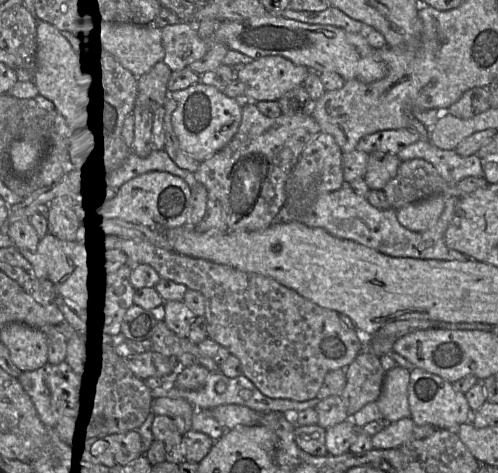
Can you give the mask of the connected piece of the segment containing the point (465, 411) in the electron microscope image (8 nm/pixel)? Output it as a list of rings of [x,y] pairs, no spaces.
[[[418,367],[410,371],[408,402],[411,419],[415,424],[431,425],[442,430],[457,430],[460,425],[469,423],[469,418],[473,413],[465,393],[456,391],[452,383]]]

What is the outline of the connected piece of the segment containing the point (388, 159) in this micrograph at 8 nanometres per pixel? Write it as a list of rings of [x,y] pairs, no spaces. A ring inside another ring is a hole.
[[[382,151],[370,152],[364,179],[371,189],[383,190],[387,182],[392,179],[402,160],[397,154]]]

